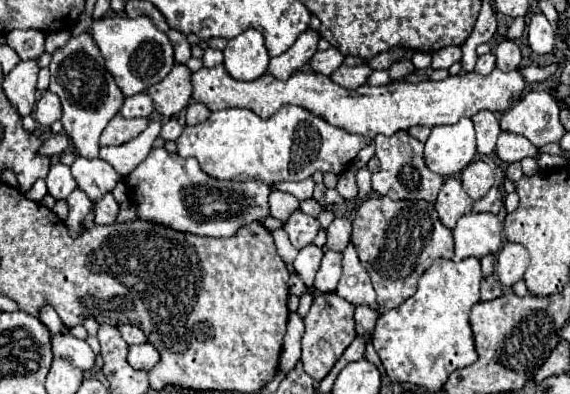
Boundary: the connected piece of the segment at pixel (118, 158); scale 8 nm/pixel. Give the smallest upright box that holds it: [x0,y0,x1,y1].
[99,121,161,177]

